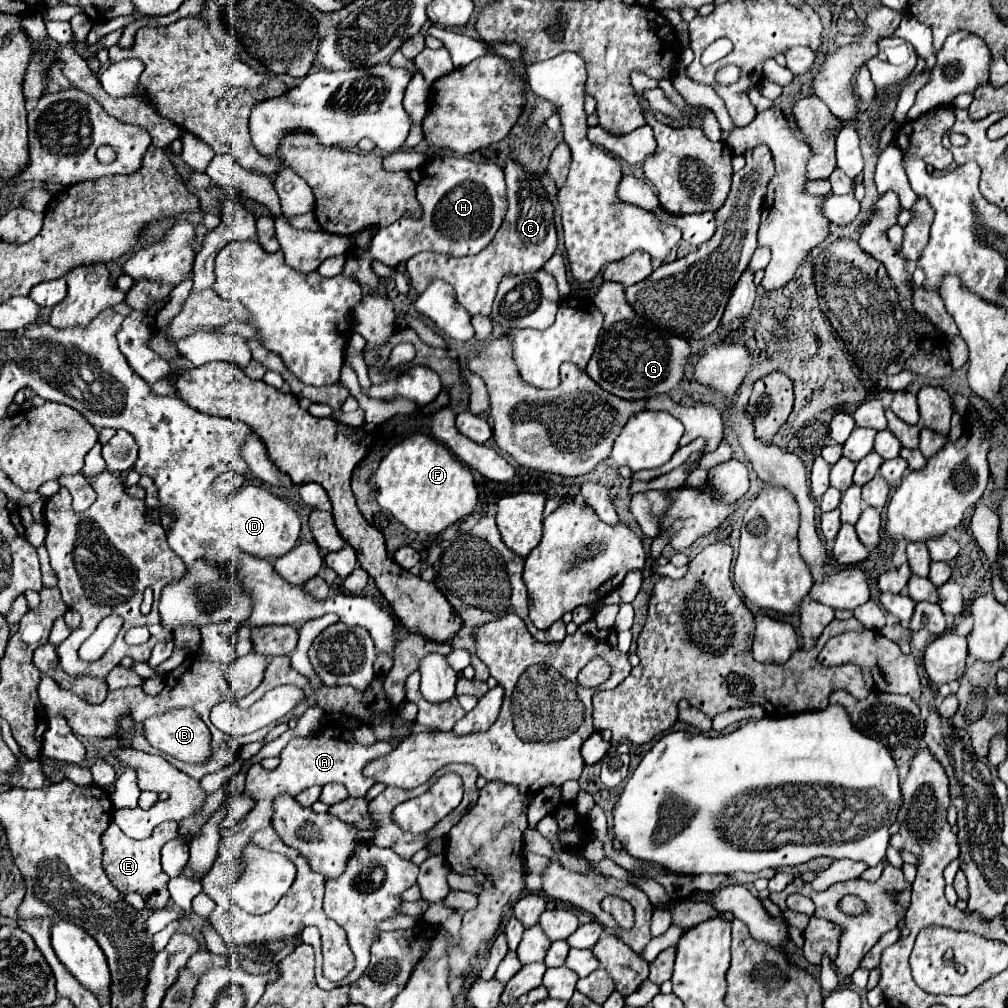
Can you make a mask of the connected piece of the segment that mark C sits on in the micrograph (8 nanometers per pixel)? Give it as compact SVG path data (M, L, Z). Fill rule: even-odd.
M516 161L506 163L504 175L508 185L510 205L504 223L498 229L498 235L488 243L486 249L482 249L478 255L472 257L448 257L432 251L410 257L406 263L406 271L410 277L410 285L416 291L416 297L424 293L424 289L432 279L444 279L454 287L458 303L468 311L470 317L474 315L490 317L492 301L504 277L538 271L554 255L558 245L556 227L554 227L554 207L550 205L540 181L534 175L528 175L524 167Z

